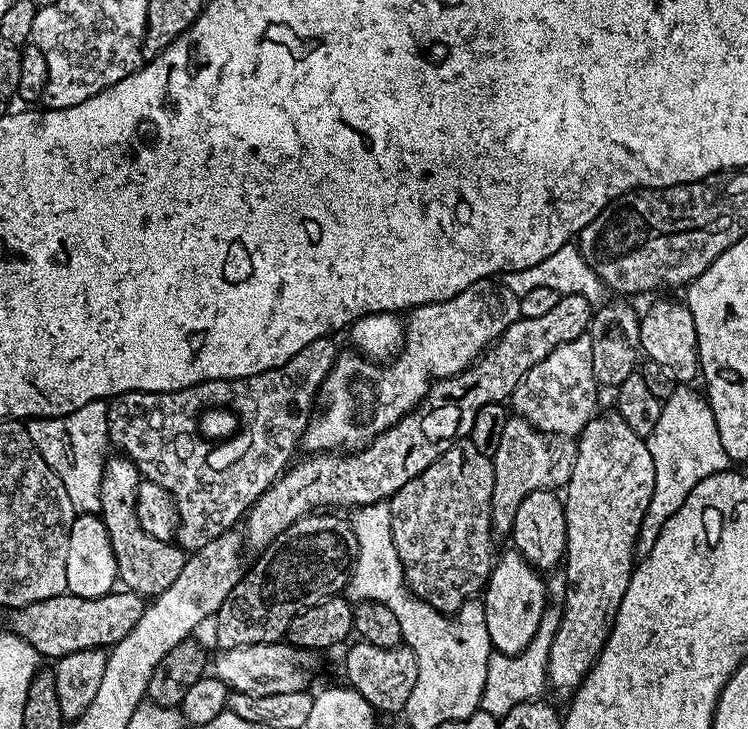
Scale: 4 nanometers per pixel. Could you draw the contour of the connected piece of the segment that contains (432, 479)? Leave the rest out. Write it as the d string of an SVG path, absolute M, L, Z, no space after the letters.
M465 438L457 443L450 445L440 457L422 474L410 478L406 486L402 486L390 497L392 505L392 538L394 540L394 550L398 552L398 558L404 571L404 583L408 585L408 591L415 597L420 597L426 603L445 614L456 613L462 605L473 598L479 597L484 591L484 586L488 582L488 575L492 572L494 563L494 552L492 556L492 495L494 494L494 470L492 469L492 457L482 454L478 446L474 446L471 439Z

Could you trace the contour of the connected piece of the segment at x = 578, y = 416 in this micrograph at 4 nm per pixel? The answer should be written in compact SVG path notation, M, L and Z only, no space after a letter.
M585 334L558 345L536 363L512 391L510 408L515 415L521 416L523 420L529 420L538 430L576 438L592 421L592 417L597 415L596 391L598 391L598 385L592 366L592 337Z

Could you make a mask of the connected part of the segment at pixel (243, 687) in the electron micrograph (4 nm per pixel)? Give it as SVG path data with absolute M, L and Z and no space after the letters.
M287 642L275 644L251 644L221 649L210 662L210 672L234 692L265 696L266 694L290 694L309 687L317 657L307 648L294 648Z

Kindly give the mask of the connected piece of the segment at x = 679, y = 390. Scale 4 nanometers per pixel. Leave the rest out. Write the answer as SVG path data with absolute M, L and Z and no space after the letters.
M676 387L674 394L670 394L670 398L663 401L658 424L646 437L650 458L654 458L654 494L650 498L650 506L646 506L646 514L636 535L637 557L650 554L650 550L654 550L654 542L662 526L666 526L678 506L686 502L690 490L694 490L694 486L698 486L702 478L729 471L730 461L726 450L722 450L722 438L718 438L714 414L707 399L701 393L699 396L694 388Z

